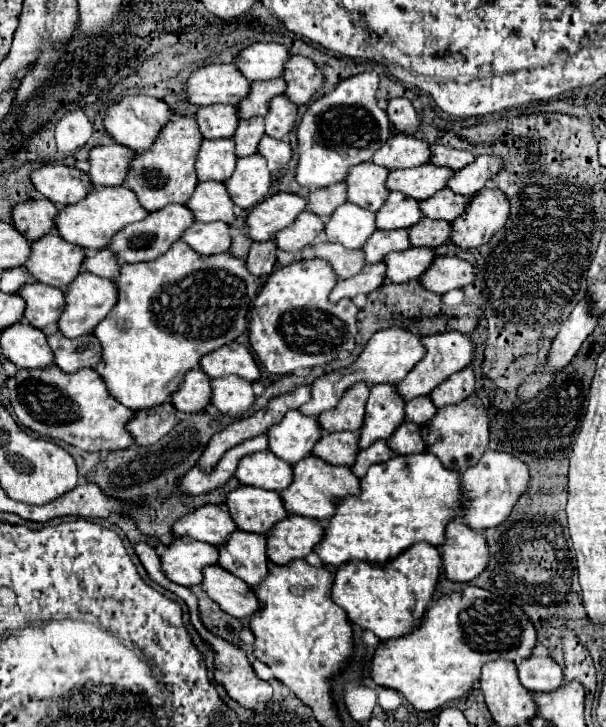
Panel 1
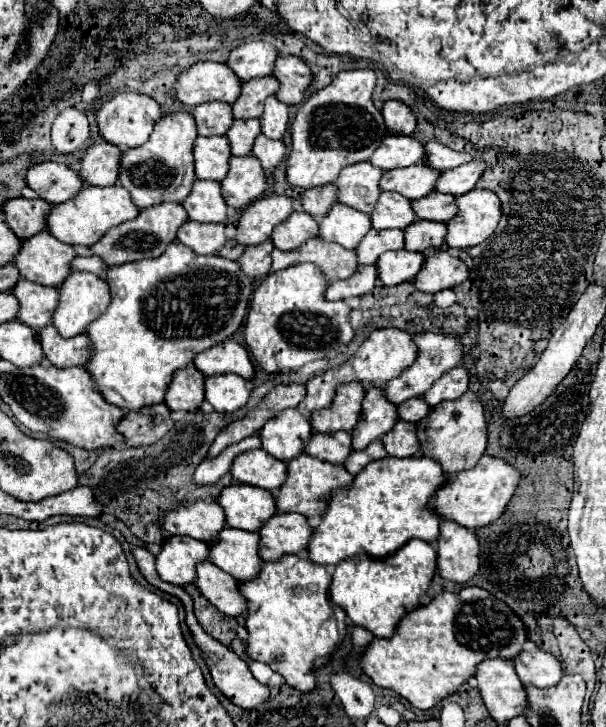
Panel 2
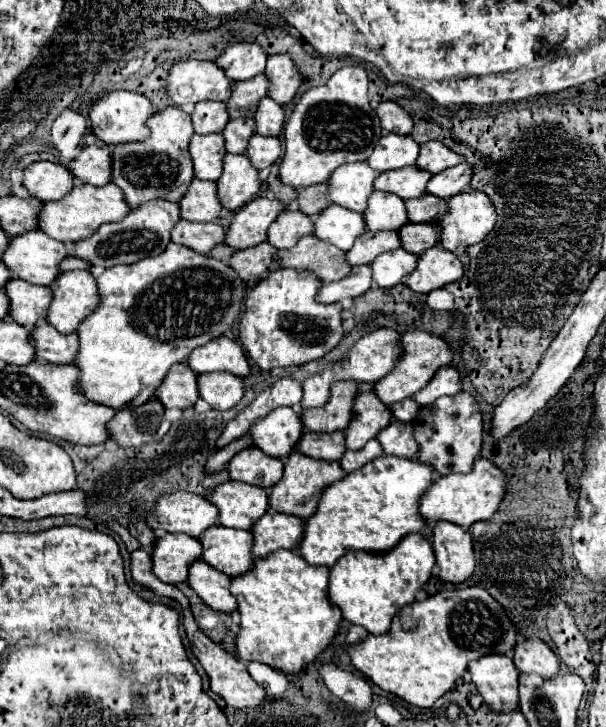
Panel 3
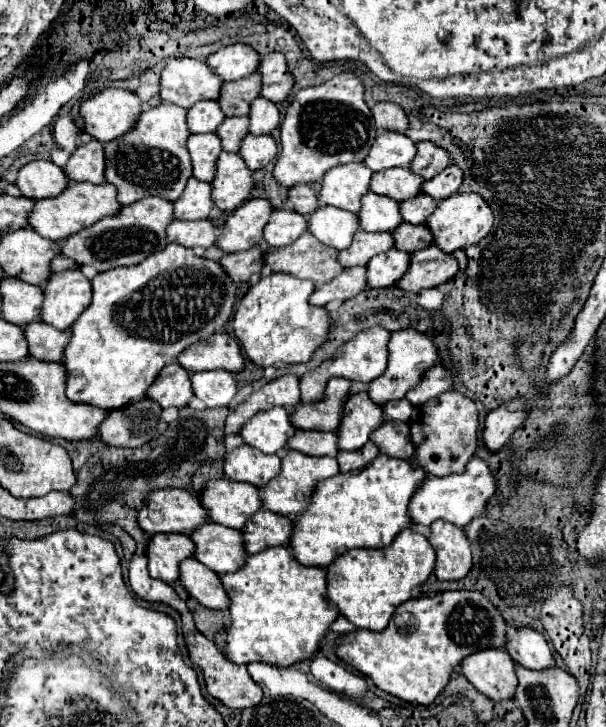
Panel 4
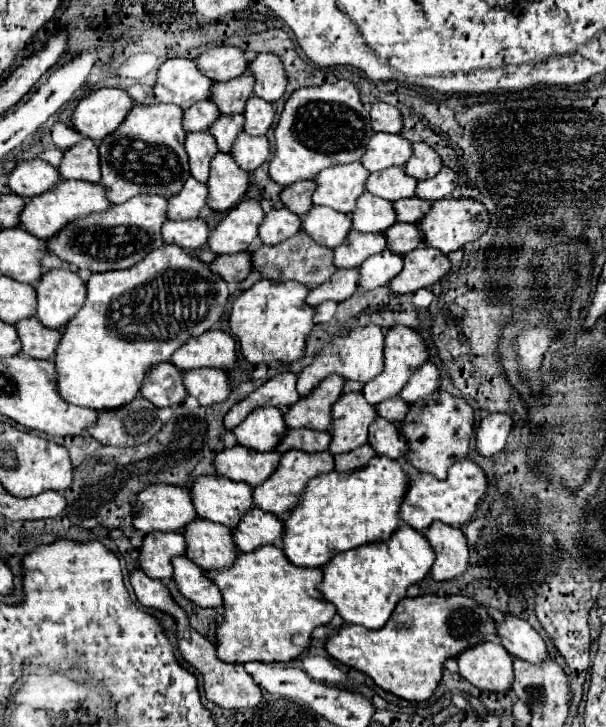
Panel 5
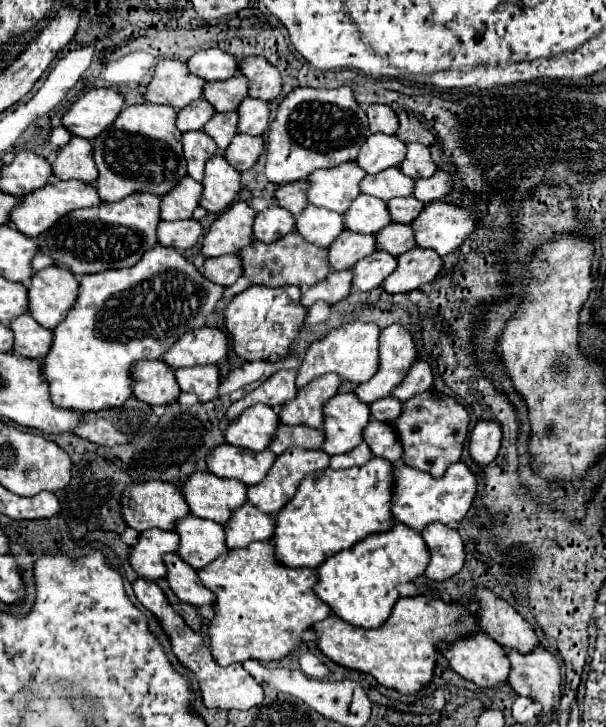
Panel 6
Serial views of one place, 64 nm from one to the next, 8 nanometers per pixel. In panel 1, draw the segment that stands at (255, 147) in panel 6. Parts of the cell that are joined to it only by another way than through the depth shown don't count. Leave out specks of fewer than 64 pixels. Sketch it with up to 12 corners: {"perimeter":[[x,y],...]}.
{"perimeter":[[264,136],[258,154],[266,158],[272,174],[292,158],[292,148],[284,140]]}

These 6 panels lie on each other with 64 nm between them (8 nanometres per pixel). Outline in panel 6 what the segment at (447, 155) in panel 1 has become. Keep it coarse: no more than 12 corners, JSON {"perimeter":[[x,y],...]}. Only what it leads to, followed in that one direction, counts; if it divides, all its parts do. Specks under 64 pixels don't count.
{"perimeter":[[418,142],[400,170],[410,178],[428,178],[436,172],[430,150]]}

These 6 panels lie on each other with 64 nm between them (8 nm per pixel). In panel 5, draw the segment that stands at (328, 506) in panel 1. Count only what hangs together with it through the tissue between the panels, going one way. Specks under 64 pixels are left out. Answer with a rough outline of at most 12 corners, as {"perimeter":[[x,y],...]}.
{"perimeter":[[330,452],[282,454],[254,488],[254,506],[284,520],[312,476],[332,472]]}

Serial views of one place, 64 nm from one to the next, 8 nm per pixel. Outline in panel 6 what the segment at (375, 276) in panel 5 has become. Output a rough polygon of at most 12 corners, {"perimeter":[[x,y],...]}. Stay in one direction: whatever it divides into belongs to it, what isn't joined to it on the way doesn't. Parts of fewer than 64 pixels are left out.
{"perimeter":[[372,252],[352,268],[352,288],[378,288],[396,268],[388,252]]}

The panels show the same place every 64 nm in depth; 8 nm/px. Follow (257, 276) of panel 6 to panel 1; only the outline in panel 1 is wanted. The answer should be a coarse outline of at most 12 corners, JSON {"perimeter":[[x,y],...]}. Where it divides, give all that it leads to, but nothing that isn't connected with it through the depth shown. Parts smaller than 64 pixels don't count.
{"perimeter":[[314,242],[312,256],[326,260],[340,280],[362,270],[364,252]]}

